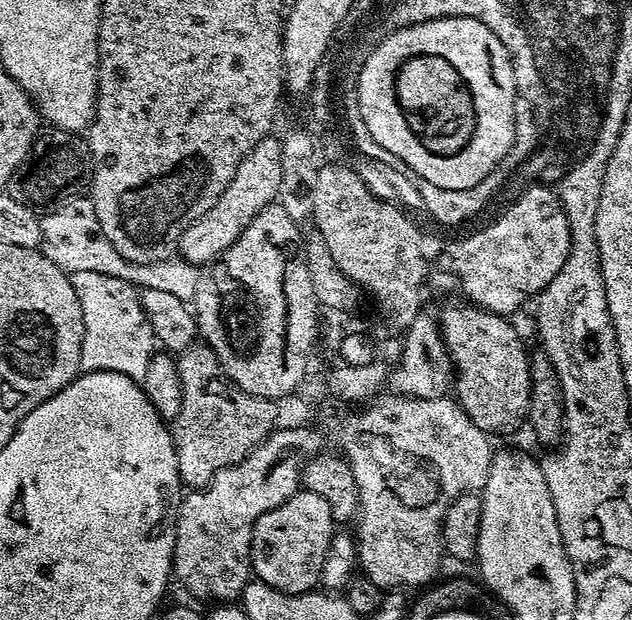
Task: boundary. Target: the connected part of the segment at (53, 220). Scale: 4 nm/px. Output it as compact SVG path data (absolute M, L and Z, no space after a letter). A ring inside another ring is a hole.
M86 195L74 196L57 205L56 208L44 213L41 217L42 238L40 251L67 274L73 275L80 271L92 270L97 274L108 274L111 277L127 281L137 289L151 289L166 291L190 303L198 290L200 269L180 258L160 260L157 263L137 263L123 258L111 240L103 232L99 218L95 215L95 208L90 197Z

